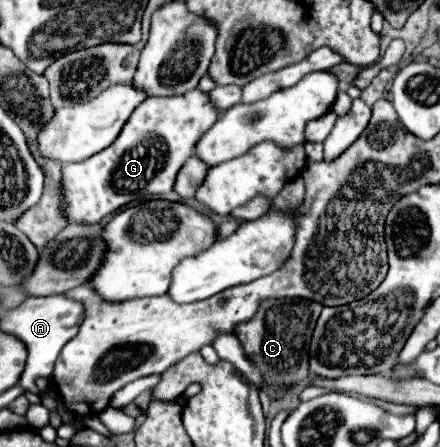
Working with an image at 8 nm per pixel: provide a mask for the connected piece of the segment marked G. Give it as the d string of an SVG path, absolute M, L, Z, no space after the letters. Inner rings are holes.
M192 92L172 98L148 98L132 112L124 132L104 152L64 166L64 212L72 222L94 224L122 206L146 194L168 194L184 162L194 154L196 142L220 118L220 110L206 92Z

